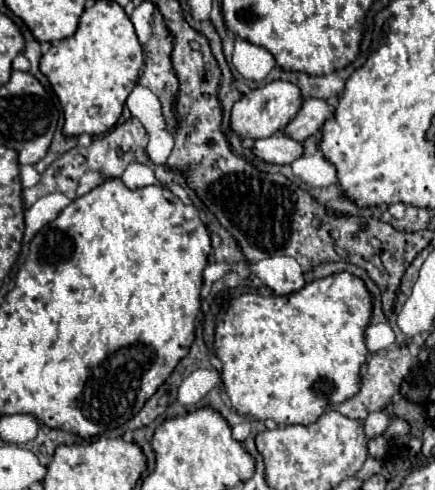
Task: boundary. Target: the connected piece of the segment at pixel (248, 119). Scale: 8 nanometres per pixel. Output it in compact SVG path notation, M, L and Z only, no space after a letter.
M274 80L266 86L260 86L248 94L244 94L232 108L232 130L240 138L268 138L278 130L284 130L288 122L300 112L302 108L302 94L300 88L286 80Z

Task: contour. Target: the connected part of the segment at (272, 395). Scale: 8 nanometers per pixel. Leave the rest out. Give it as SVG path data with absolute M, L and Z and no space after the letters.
M336 272L318 280L308 282L302 290L286 294L286 296L260 296L256 292L248 292L242 294L238 298L234 298L230 302L230 308L224 316L224 320L218 322L216 326L216 340L214 340L214 350L218 360L222 362L222 382L224 382L224 390L232 402L232 406L250 418L258 418L258 420L274 420L280 426L290 426L290 424L308 424L308 422L316 422L316 418L320 418L320 414L324 414L332 404L340 404L346 402L348 398L356 396L360 390L360 368L368 358L368 348L364 344L366 340L366 328L370 326L370 318L372 318L372 294L368 292L366 284L362 282L362 278L350 274L350 272Z

